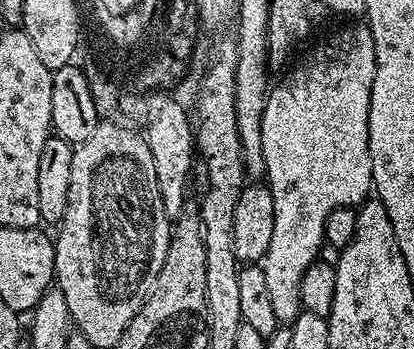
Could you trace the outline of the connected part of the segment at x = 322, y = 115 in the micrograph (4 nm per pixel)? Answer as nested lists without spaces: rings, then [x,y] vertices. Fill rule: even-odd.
[[[363,22],[353,23],[356,23],[353,27],[334,32],[325,43],[314,44],[301,57],[297,67],[289,66],[283,72],[284,80],[271,88],[268,104],[264,107],[260,132],[266,183],[274,201],[274,233],[262,266],[266,273],[266,289],[270,289],[270,301],[274,304],[274,317],[278,321],[295,321],[302,312],[300,286],[304,274],[317,262],[320,246],[325,246],[329,217],[341,209],[359,208],[373,190],[368,118],[376,72],[374,37]]]

